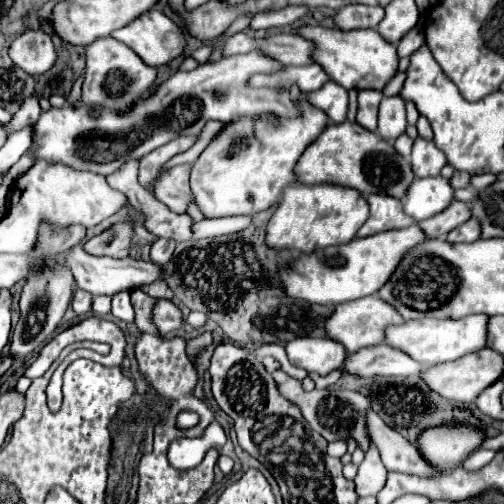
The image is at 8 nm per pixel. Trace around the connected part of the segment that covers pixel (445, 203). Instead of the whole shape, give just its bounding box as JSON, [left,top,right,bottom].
[404,178,454,222]

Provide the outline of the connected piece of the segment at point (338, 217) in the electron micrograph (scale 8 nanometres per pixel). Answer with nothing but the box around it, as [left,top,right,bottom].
[266,184,368,254]

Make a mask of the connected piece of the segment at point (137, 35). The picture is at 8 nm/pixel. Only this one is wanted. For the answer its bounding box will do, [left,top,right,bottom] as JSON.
[112,10,186,66]

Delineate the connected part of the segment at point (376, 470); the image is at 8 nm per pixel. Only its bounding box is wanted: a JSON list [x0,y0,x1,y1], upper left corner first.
[354,446,388,496]

